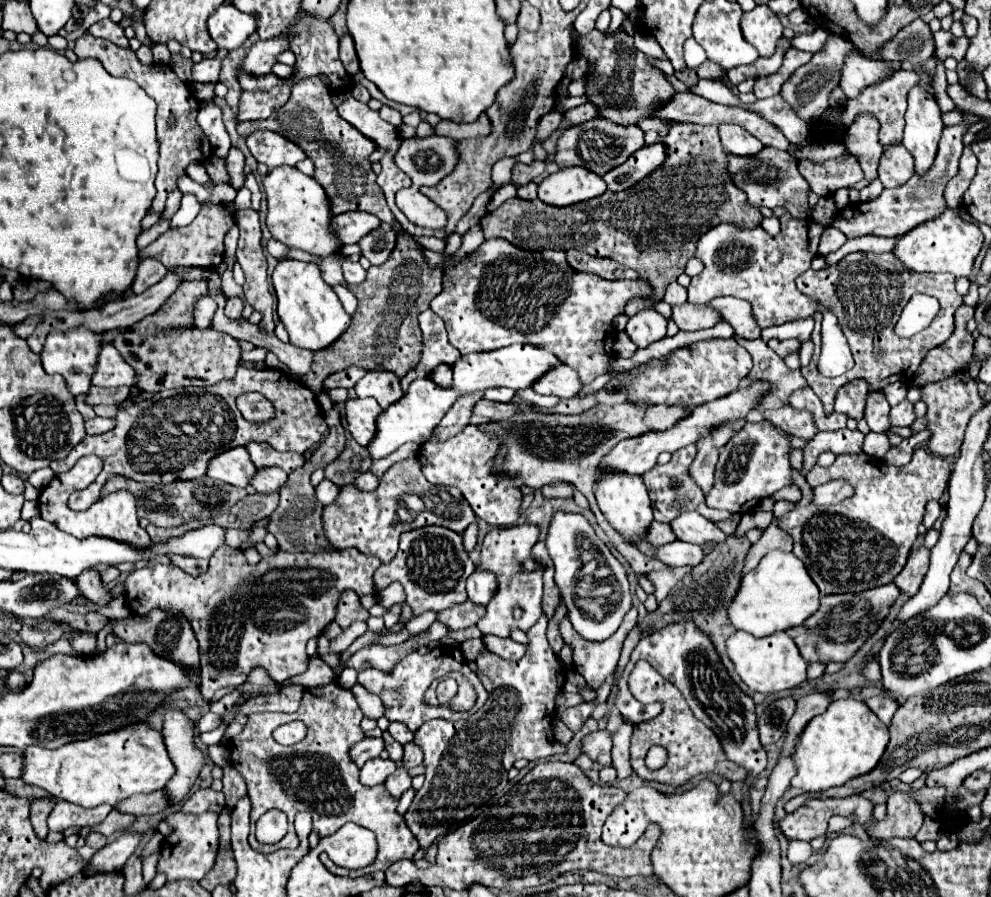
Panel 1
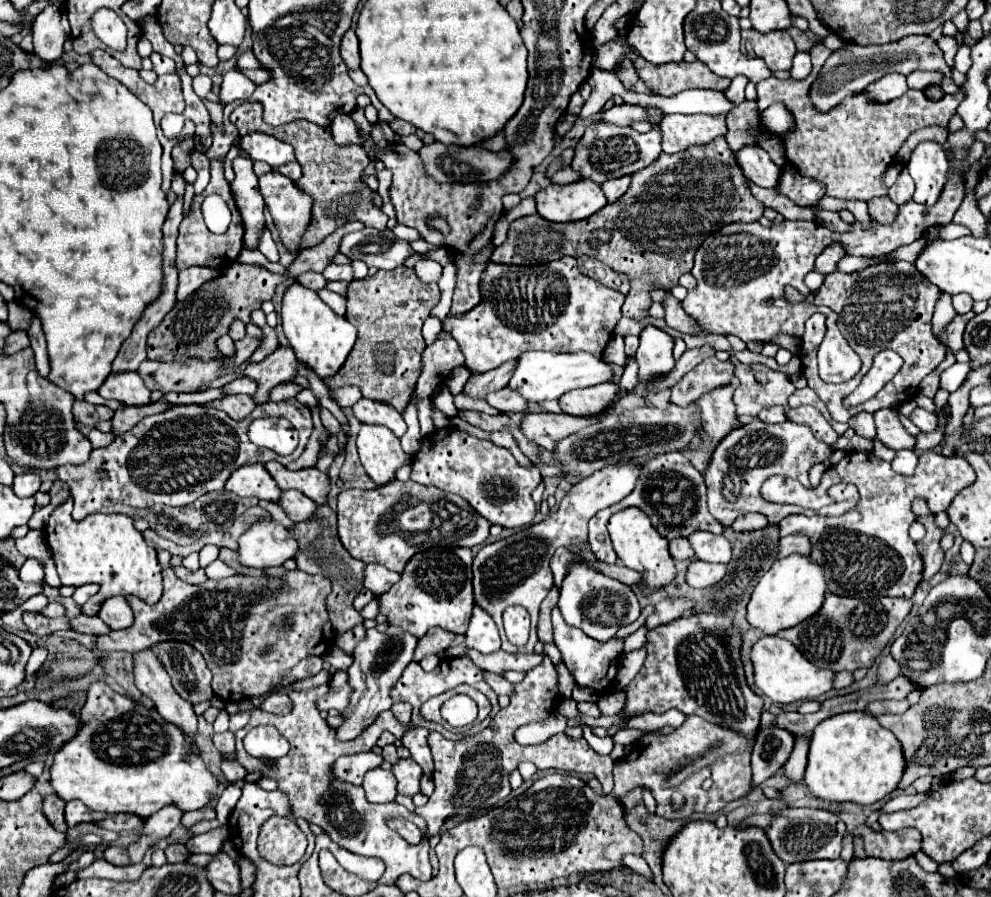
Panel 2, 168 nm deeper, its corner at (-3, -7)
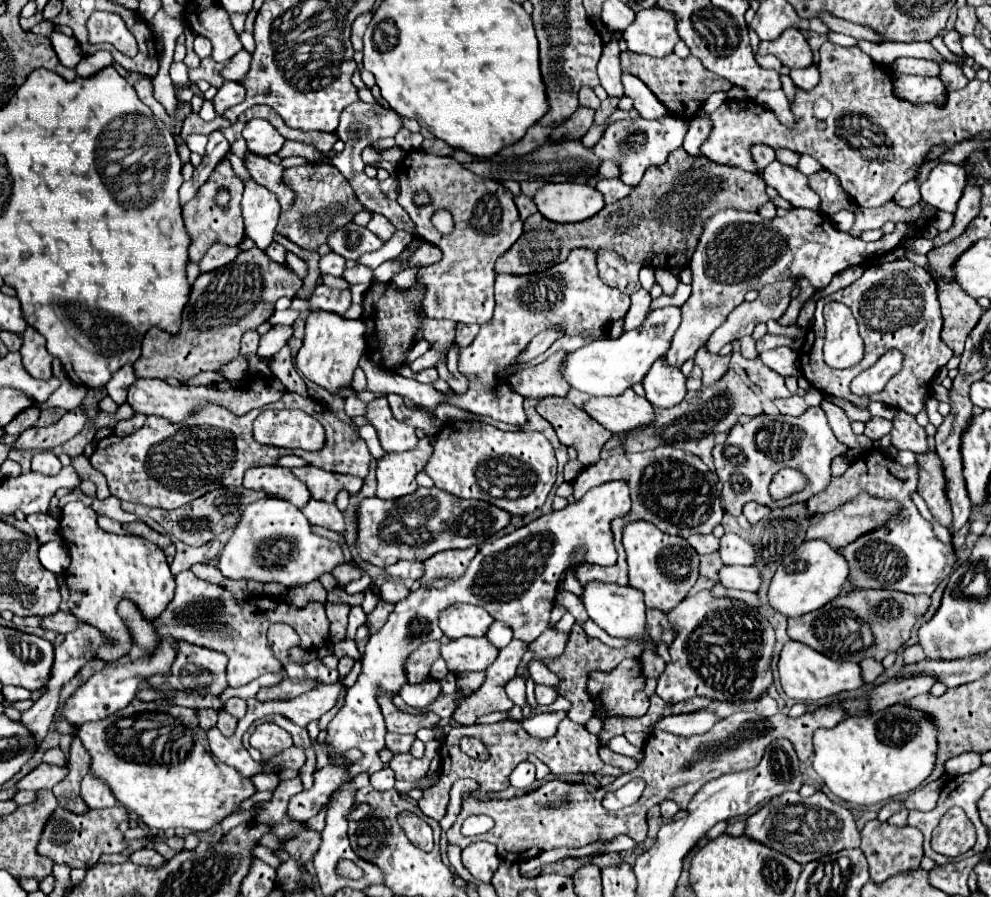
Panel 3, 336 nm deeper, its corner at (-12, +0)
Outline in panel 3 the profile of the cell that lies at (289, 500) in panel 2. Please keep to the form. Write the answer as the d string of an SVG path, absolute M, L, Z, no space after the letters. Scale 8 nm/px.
M310 498L308 504L300 510L310 520L310 524L318 524L328 530L336 530L336 532L344 534L344 518L342 518L340 510L336 508L336 504Z

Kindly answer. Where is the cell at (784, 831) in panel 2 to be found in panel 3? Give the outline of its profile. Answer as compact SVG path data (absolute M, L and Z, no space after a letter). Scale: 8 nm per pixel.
M784 792L772 798L748 818L746 834L790 856L798 864L806 864L832 852L860 846L860 832L856 830L850 810L834 804L824 792L816 792L808 798L802 798L798 792Z

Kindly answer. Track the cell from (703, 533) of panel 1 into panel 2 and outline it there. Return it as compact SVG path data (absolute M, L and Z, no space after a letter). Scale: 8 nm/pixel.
M697 531L689 537L695 547L695 555L701 561L709 563L729 563L731 561L731 545L723 535L711 535L705 531Z

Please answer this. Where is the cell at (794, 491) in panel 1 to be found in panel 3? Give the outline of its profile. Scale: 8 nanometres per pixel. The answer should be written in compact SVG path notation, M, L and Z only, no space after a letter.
M748 502L748 504L744 506L744 516L746 516L750 522L762 520L768 512L770 512L770 510L768 510L766 506L760 506L760 504L756 504L756 502Z

